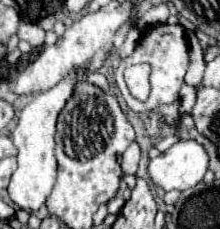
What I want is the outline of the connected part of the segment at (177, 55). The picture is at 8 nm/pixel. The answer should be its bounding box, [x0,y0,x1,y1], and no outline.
[114,24,190,114]

